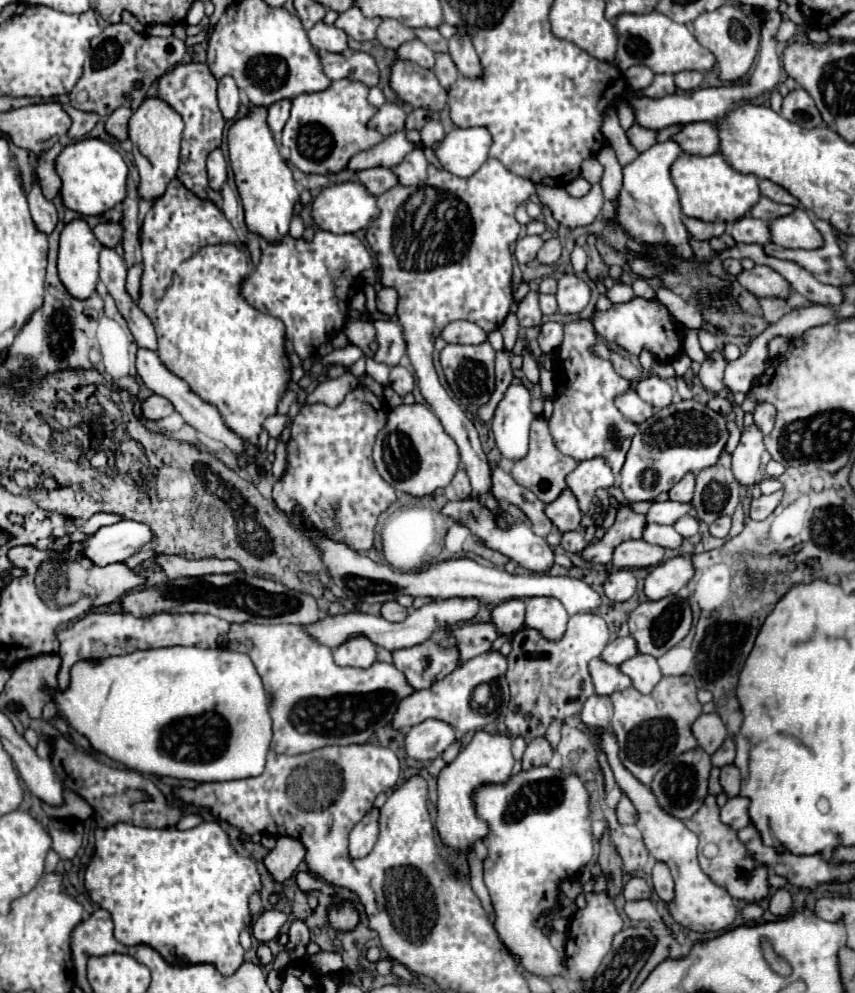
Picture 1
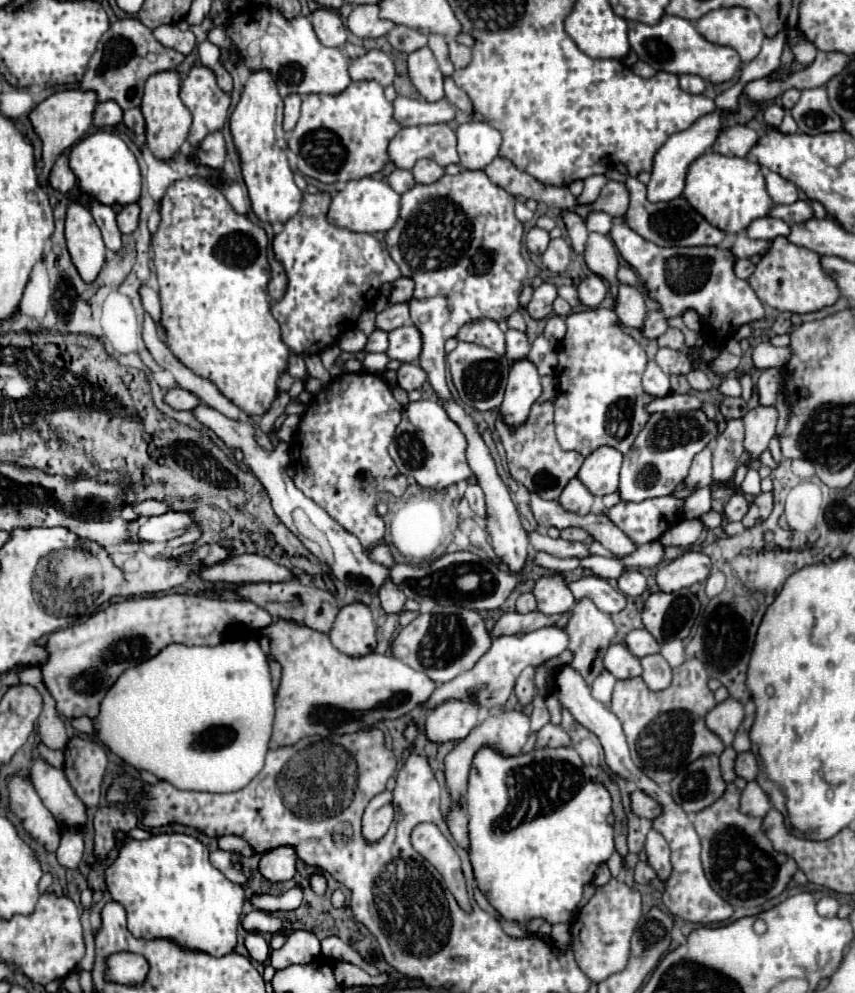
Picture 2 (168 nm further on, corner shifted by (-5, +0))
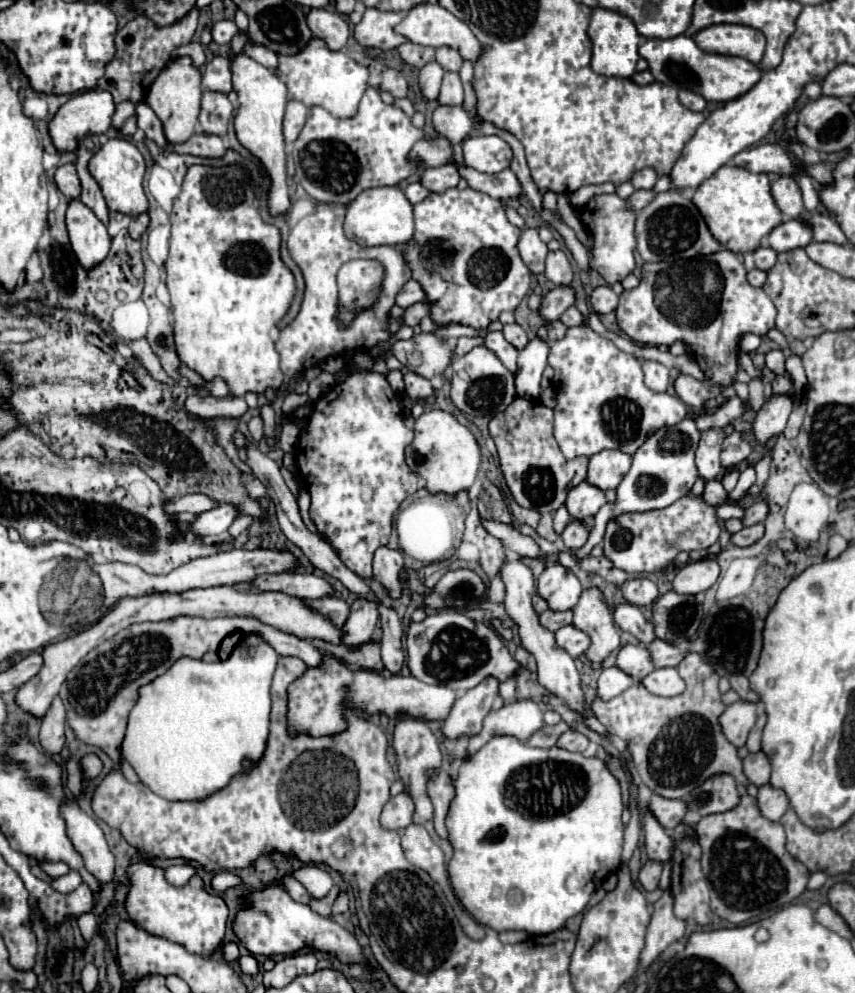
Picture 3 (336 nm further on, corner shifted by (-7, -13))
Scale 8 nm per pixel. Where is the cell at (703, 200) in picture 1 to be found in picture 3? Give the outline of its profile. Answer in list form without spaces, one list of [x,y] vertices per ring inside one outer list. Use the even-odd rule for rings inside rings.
[[[721,166],[711,178],[707,178],[707,182],[699,184],[693,204],[699,208],[711,234],[721,246],[735,254],[753,252],[759,248],[761,240],[783,222],[783,214],[771,196],[767,174],[753,174],[741,166]]]

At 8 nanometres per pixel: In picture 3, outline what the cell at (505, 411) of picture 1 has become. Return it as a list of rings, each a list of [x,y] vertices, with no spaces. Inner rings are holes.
[[[541,338],[529,340],[529,344],[519,352],[519,370],[515,374],[515,386],[517,394],[523,398],[539,398],[541,394],[541,376],[547,366],[547,354],[549,354],[549,342]]]

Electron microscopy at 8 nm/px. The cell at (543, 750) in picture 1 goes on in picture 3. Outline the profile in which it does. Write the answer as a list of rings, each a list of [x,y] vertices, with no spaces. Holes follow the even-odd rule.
[[[567,730],[567,732],[559,738],[559,746],[561,746],[561,748],[567,748],[567,750],[571,750],[571,752],[585,752],[585,748],[589,746],[589,740],[587,740],[583,734],[575,732],[575,730]]]

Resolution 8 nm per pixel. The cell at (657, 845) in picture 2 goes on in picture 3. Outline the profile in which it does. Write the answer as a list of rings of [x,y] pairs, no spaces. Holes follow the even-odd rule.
[[[645,810],[643,816],[643,830],[645,830],[645,848],[647,848],[647,856],[651,860],[659,860],[659,862],[667,862],[671,858],[671,850],[673,850],[673,840],[669,836],[669,832],[657,822],[657,818],[651,814],[651,810]]]

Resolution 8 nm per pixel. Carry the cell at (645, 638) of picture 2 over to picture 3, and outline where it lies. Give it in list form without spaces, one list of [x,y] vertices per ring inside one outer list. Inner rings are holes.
[[[653,640],[647,650],[651,652],[651,658],[655,662],[657,668],[663,668],[663,666],[679,666],[679,662],[689,654],[689,650],[683,650],[679,646],[671,646],[669,642],[663,642],[663,640]]]

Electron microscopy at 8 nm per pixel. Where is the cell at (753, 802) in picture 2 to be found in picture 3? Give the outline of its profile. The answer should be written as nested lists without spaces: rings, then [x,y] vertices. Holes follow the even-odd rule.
[[[765,784],[759,788],[759,794],[757,794],[757,800],[759,800],[759,808],[763,812],[765,818],[769,820],[779,820],[787,808],[789,808],[789,798],[787,794],[781,790],[781,788],[773,788],[771,784]]]

